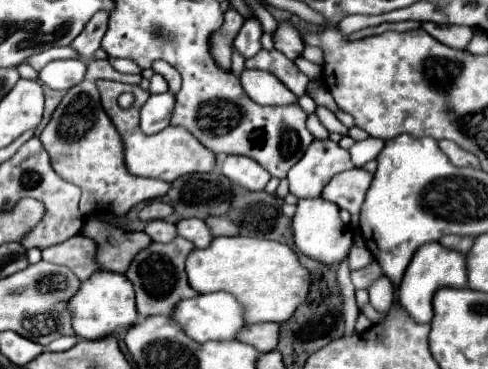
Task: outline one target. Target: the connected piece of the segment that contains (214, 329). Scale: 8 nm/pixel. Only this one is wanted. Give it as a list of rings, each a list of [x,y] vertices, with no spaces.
[[[207,293],[199,295],[195,299],[185,299],[175,307],[173,319],[179,321],[185,329],[185,333],[197,341],[197,343],[207,343],[207,341],[231,341],[237,337],[237,333],[247,325],[245,321],[245,307],[231,295],[231,293]]]

